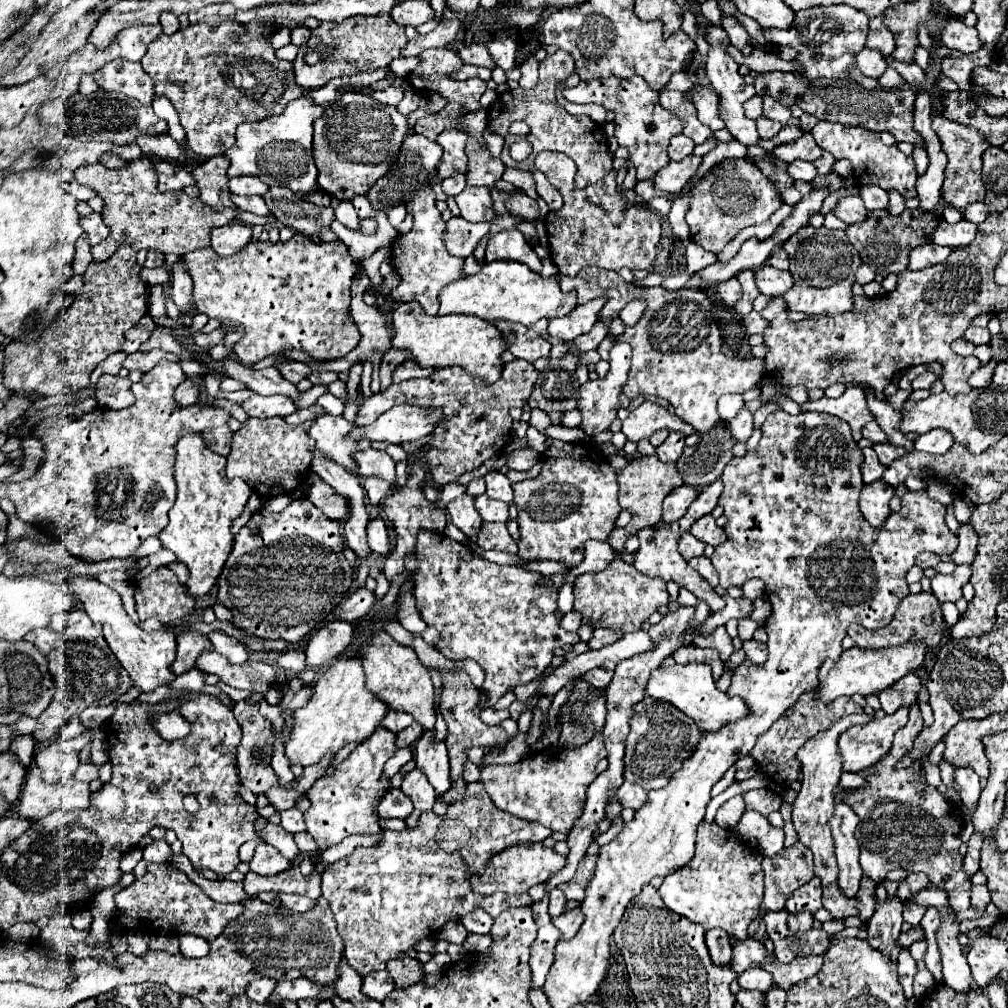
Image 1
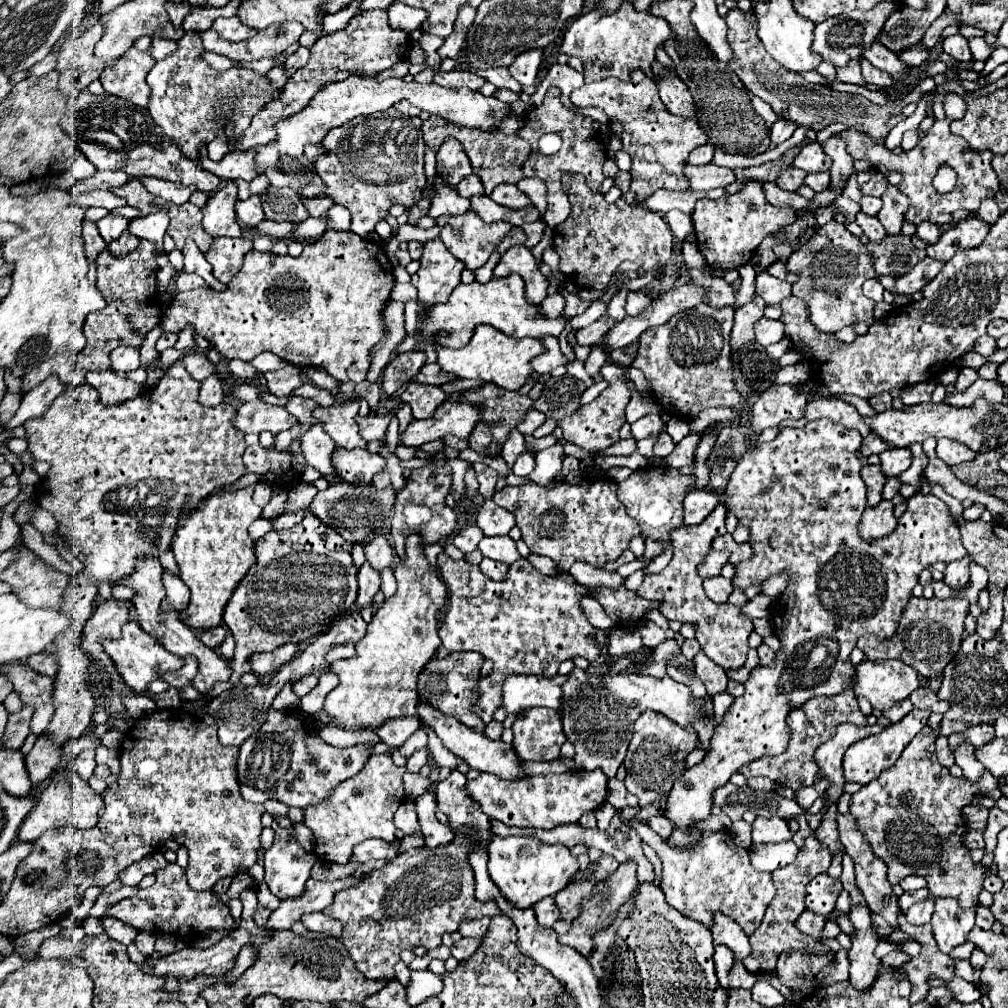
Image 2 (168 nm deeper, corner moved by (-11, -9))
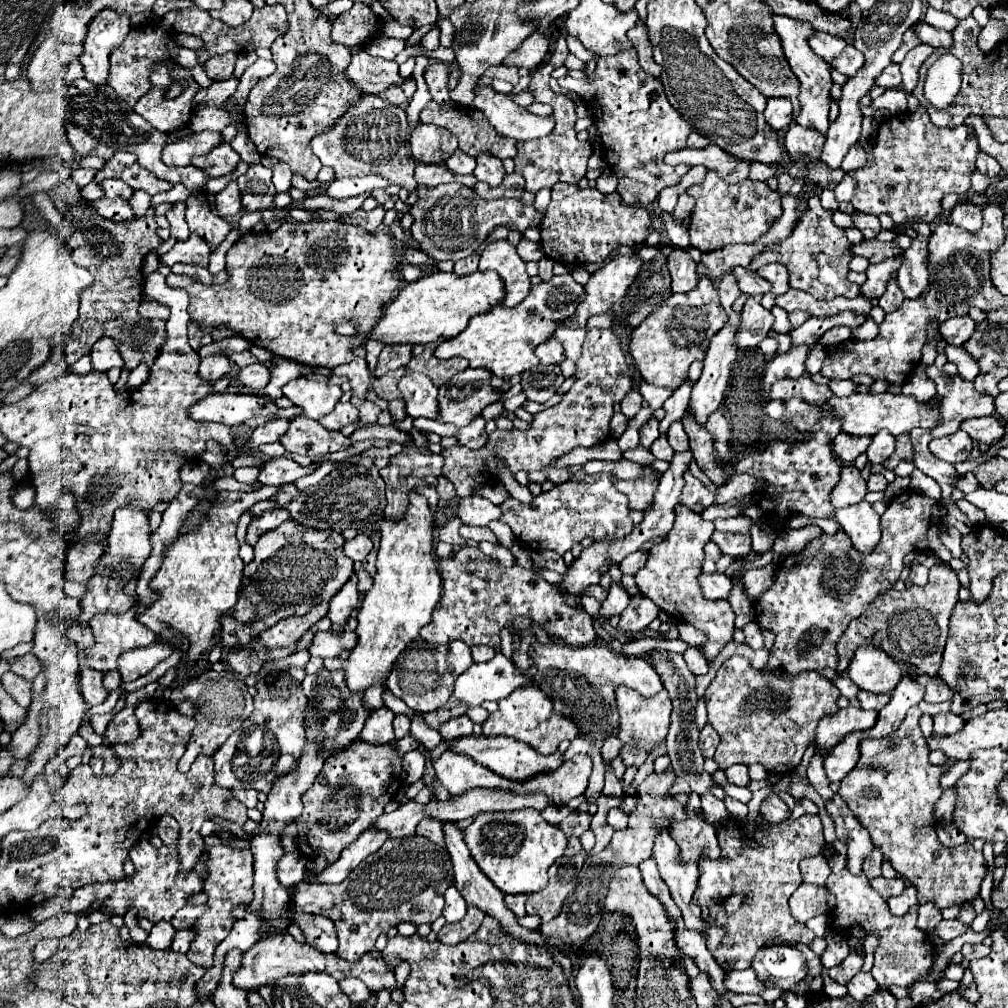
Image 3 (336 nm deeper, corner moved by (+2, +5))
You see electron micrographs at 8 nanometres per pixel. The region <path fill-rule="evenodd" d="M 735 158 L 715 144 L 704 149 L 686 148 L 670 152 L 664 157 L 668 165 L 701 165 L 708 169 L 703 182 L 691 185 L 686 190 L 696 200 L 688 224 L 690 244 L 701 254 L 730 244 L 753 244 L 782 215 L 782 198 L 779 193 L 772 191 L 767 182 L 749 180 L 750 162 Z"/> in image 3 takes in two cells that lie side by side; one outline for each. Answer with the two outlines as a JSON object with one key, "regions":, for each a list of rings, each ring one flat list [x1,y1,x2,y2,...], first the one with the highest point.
{"regions":[[[710,144,704,149,686,148,670,152,666,154,664,160,666,164,674,166,701,165,708,170,713,169,714,172,718,172,718,177,726,183,742,183,749,176,750,162,735,158,717,145]],[[707,170,703,182,691,185,686,193,696,200,693,211,690,213,688,232,690,244,702,253,713,252,730,244,753,244,762,234,766,234,769,226,782,215,782,198,777,191,772,191,767,182,751,181,748,178,742,183,726,183,718,177,718,172]]]}

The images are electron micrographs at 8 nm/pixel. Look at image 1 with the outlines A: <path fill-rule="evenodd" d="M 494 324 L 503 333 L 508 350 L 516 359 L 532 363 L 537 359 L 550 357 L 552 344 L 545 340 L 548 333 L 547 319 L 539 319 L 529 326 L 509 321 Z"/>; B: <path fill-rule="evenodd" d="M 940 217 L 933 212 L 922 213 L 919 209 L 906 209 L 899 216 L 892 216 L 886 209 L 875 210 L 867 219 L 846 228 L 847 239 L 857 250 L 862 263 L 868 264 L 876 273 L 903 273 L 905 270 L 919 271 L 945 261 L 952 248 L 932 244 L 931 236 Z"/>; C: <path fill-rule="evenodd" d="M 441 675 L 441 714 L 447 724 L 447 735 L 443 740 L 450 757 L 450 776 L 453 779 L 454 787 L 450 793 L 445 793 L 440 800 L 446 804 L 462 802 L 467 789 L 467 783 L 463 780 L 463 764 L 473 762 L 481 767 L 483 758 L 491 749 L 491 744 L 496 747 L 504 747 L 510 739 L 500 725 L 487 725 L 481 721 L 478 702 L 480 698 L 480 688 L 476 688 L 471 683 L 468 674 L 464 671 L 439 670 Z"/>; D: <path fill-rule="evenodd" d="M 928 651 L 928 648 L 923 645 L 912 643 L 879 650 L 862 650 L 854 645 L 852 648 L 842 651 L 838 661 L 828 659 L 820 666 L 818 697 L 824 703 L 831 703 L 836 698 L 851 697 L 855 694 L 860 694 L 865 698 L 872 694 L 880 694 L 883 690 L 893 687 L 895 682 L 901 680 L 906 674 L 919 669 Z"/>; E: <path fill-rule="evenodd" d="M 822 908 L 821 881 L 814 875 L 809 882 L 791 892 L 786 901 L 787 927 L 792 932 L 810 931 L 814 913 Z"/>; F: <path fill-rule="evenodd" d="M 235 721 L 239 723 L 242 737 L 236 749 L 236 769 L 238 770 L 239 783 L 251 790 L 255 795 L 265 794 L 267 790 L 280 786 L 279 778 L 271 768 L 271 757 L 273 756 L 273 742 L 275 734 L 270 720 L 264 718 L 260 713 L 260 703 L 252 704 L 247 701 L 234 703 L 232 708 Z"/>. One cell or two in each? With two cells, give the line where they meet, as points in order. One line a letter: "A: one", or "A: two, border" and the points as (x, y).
A: one
B: two, border (930, 241), (917, 245), (907, 255), (906, 267), (908, 269)
C: two, border (489, 748), (485, 746), (470, 747), (465, 752), (468, 760)
D: one
E: two, border (788, 913), (805, 910), (813, 914)
F: one

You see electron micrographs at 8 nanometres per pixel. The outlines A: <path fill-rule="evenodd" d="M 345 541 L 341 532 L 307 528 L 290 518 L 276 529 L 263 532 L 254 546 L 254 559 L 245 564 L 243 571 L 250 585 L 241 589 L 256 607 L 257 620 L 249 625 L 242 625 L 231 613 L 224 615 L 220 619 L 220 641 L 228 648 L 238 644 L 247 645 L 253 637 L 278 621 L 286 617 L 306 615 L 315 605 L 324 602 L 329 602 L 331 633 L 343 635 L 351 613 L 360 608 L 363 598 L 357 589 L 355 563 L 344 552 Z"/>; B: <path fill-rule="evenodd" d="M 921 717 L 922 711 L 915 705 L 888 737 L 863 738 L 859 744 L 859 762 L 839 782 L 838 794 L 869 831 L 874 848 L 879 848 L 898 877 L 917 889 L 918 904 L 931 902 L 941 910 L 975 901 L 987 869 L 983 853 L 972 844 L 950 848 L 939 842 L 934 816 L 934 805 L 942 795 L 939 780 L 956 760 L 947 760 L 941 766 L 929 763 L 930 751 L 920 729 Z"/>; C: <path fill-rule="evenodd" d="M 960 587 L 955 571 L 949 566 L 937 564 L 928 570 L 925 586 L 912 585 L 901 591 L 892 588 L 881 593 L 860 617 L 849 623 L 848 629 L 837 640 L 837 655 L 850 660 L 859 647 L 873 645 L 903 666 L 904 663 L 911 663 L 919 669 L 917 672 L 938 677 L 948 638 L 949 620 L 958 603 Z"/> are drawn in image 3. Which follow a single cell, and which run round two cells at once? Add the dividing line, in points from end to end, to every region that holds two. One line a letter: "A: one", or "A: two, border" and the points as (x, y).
A: two, border (354, 574), (341, 588), (329, 602)
B: one
C: one

